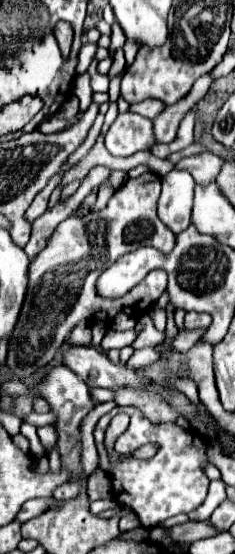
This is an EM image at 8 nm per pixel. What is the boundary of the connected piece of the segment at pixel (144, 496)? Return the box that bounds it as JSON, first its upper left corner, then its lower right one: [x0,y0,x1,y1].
[94,407,210,527]

